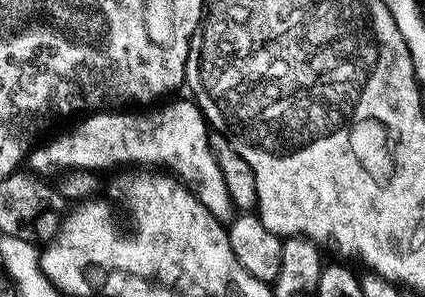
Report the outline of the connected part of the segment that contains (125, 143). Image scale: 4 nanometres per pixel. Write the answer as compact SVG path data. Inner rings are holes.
M189 98L186 99L178 99L175 101L175 103L163 102L161 105L151 106L149 109L102 109L97 113L87 114L85 117L79 118L82 120L80 120L79 123L71 129L71 131L66 131L63 133L63 135L56 136L55 139L51 141L51 143L46 143L43 145L43 147L35 146L28 155L28 163L30 159L31 167L29 170L33 172L35 176L50 177L46 175L54 175L57 173L57 171L62 171L61 173L74 173L80 171L103 173L102 171L108 170L109 167L126 167L129 165L129 163L146 163L142 165L154 165L150 163L159 163L159 165L162 166L159 168L165 169L167 172L169 172L169 174L173 175L175 179L185 183L187 187L196 189L198 200L200 200L200 202L204 205L204 209L208 209L208 213L212 213L212 217L216 217L217 219L223 221L229 221L234 218L236 212L234 210L234 206L232 205L232 197L228 197L228 185L224 185L224 173L220 173L220 165L216 161L214 150L212 150L210 147L211 132L208 130L206 116L203 115L202 111L198 108L197 103L191 101Z

